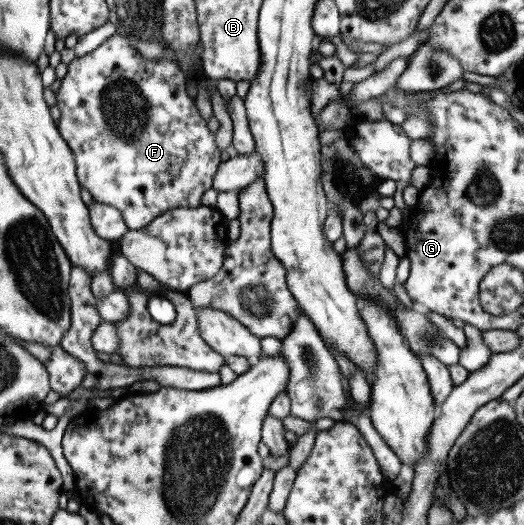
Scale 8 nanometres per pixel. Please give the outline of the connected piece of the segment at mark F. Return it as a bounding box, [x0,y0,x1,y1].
[55,33,220,230]

